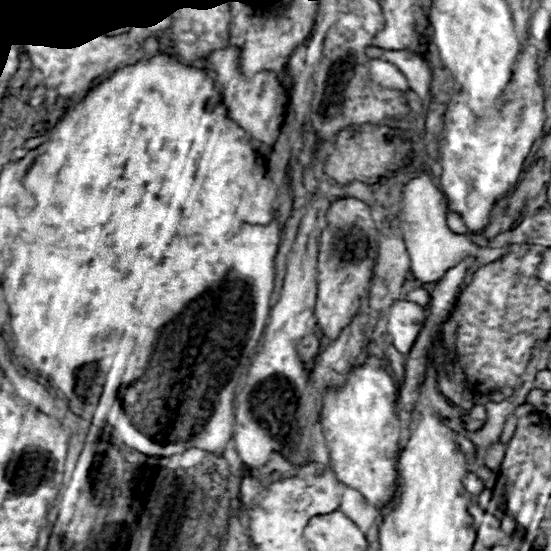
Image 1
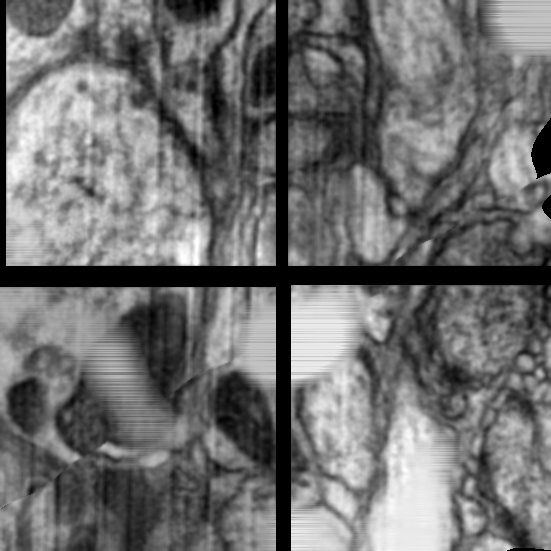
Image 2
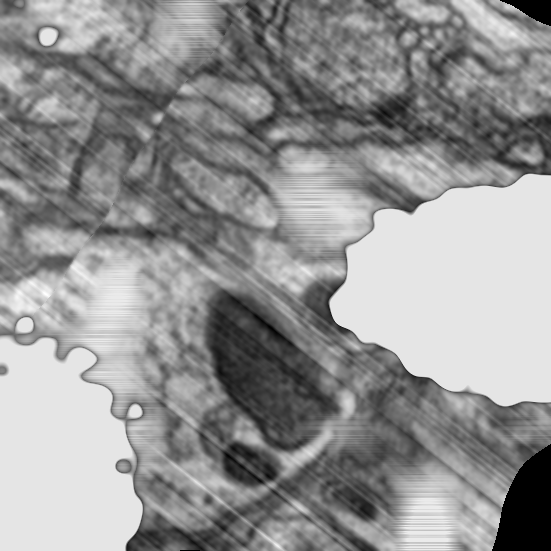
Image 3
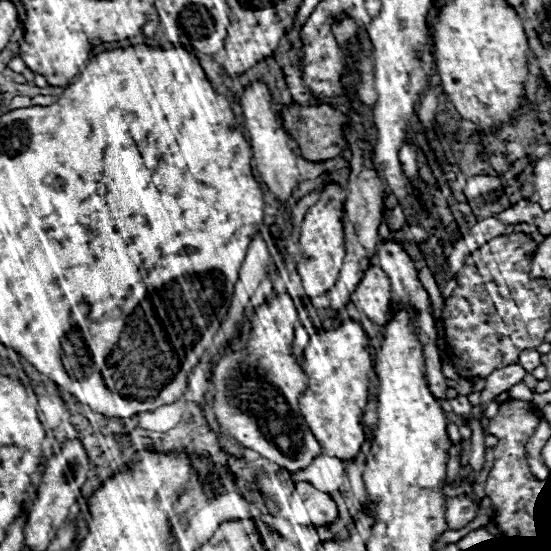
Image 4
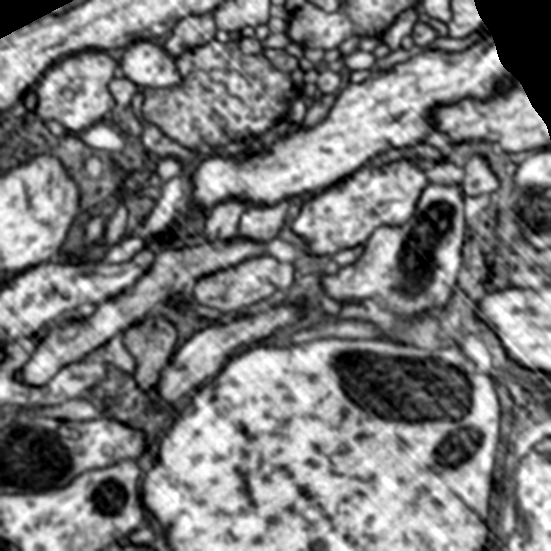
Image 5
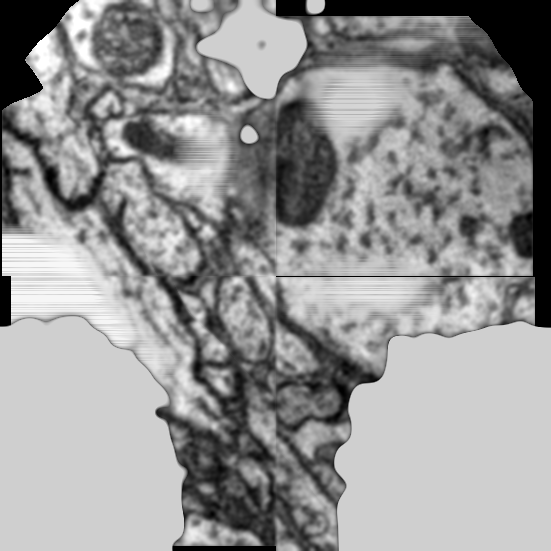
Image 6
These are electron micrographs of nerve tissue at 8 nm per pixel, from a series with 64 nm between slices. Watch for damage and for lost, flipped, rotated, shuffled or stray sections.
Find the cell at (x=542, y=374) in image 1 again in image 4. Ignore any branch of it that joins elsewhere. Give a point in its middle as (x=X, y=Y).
(x=530, y=359)

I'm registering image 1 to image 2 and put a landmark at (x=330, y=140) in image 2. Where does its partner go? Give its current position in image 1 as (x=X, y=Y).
(x=392, y=154)

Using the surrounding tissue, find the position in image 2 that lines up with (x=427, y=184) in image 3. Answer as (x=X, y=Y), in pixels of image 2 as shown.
(x=401, y=439)

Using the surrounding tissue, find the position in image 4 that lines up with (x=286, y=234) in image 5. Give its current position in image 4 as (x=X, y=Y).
(x=347, y=304)

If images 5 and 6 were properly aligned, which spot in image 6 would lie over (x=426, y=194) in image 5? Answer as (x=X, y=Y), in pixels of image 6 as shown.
(x=124, y=154)

